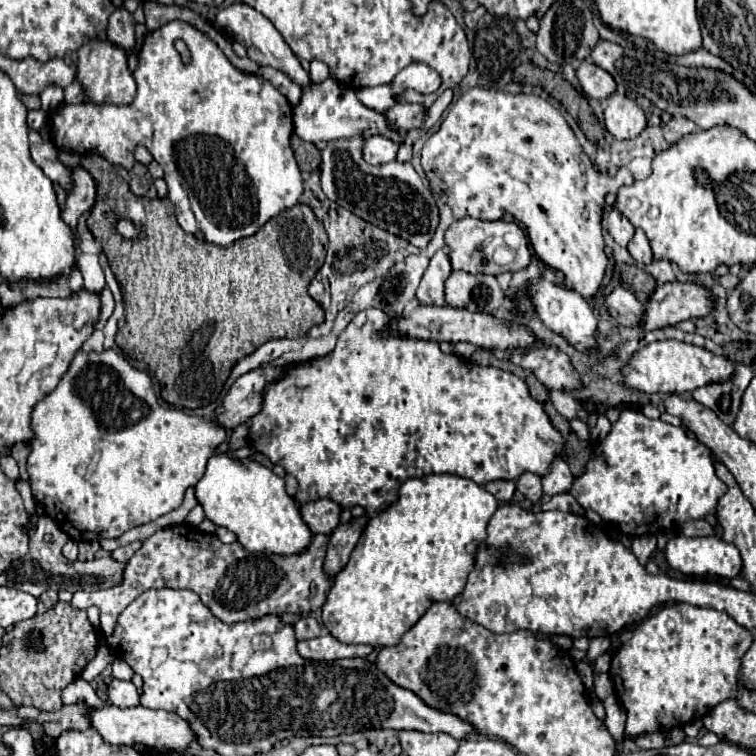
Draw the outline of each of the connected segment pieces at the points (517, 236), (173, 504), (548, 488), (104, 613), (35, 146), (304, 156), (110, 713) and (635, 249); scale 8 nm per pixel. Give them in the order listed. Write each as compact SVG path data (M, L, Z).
M464 217L454 221L446 231L446 245L450 247L450 263L454 271L500 275L504 271L516 273L528 267L530 249L524 231L516 223L506 221L480 221Z
M106 349L102 353L84 353L78 351L70 369L66 371L66 375L62 377L62 381L58 383L58 387L48 393L44 397L44 401L40 401L34 407L32 413L32 429L36 433L34 441L32 441L32 453L28 457L28 473L30 473L30 487L32 493L36 497L38 503L44 505L44 511L60 525L62 531L66 531L70 535L70 539L74 541L102 541L102 539L116 539L122 533L126 533L132 527L150 523L158 517L162 517L164 513L178 509L178 505L182 505L184 493L188 487L194 487L202 475L206 473L206 459L216 451L216 447L220 443L224 443L228 439L226 429L222 429L222 425L218 425L212 419L206 417L198 417L198 415L186 415L178 409L170 409L170 407L162 407L156 399L156 393L152 389L152 379L146 371L140 371L136 367L132 367L120 353Z
M556 457L552 463L552 469L548 475L542 477L542 487L544 493L554 497L554 495L562 495L562 493L570 493L572 491L572 483L574 483L574 475L568 469L568 463L562 457Z
M186 523L182 525L172 525L168 529L162 529L148 537L144 545L136 551L136 555L126 563L124 569L124 581L122 585L116 585L112 589L102 589L94 593L82 593L76 591L70 605L76 609L86 609L90 605L96 605L100 609L100 627L104 635L112 635L114 625L118 615L144 591L148 589L160 589L160 587L170 587L170 589L192 589L194 593L200 595L202 603L220 619L226 623L236 623L236 621L252 621L260 619L264 615L284 615L284 613L294 613L294 615L310 615L316 609L320 609L326 601L326 593L332 587L330 575L324 571L324 557L328 549L328 535L314 535L312 543L294 555L272 555L272 553L248 553L240 543L230 543L224 545L218 541L216 535L208 535L198 531L196 527L190 527Z
M30 131L30 153L34 163L64 189L70 189L70 171L60 163L58 151L52 141L46 141L40 133Z
M292 135L290 143L292 143L294 157L296 157L296 161L298 161L298 167L300 167L302 171L312 171L312 169L316 169L316 167L320 165L322 159L320 159L320 151L318 151L316 145L306 143L306 141L298 139L296 135Z
M110 705L106 709L92 709L90 721L92 721L92 727L110 745L138 745L140 743L140 745L152 747L160 753L168 753L168 751L186 751L190 747L190 743L196 741L190 725L184 719L180 719L176 713L154 711L154 709L146 709L142 705L130 707L130 709L118 709L114 705Z
M636 229L632 241L628 243L628 251L638 263L650 263L652 261L652 249L650 249L650 243L648 243L646 235L642 233L642 229Z

